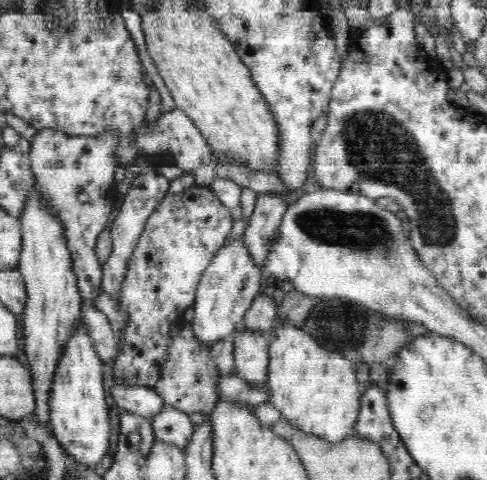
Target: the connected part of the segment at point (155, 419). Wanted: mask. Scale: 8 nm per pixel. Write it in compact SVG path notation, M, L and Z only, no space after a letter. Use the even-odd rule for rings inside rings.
M165 405L162 411L154 414L150 420L155 431L155 440L176 445L180 449L186 448L195 428L188 415Z

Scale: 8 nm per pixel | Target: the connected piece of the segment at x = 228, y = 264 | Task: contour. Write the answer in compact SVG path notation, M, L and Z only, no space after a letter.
M241 238L225 241L211 258L197 286L191 324L195 336L209 347L214 342L231 339L233 333L240 329L243 316L259 294L262 268L254 263Z

